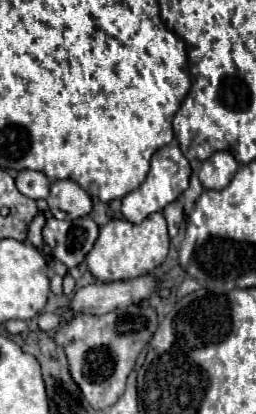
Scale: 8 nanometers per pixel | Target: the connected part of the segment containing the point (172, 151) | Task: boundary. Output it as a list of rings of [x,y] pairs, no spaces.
[[[170,143],[170,145],[160,147],[152,155],[152,163],[150,163],[150,171],[148,171],[146,181],[136,191],[128,193],[122,199],[122,215],[124,215],[124,219],[128,219],[130,223],[140,223],[150,213],[162,211],[168,203],[176,201],[178,195],[188,187],[188,179],[190,179],[190,163],[182,155],[178,143]]]

